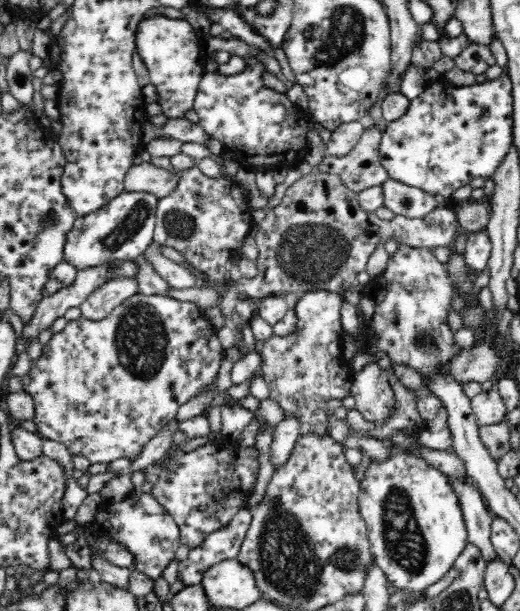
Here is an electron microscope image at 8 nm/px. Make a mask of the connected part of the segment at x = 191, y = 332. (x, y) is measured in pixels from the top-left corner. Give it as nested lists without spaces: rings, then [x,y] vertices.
[[[139,293],[129,297],[118,305],[107,317],[99,321],[89,321],[79,316],[79,319],[68,320],[63,330],[53,332],[49,343],[43,345],[42,355],[37,359],[29,359],[29,371],[21,376],[22,389],[32,398],[35,415],[31,419],[36,426],[36,431],[43,439],[64,443],[72,453],[79,453],[86,457],[92,464],[111,463],[116,459],[127,458],[130,463],[139,459],[140,453],[146,443],[149,443],[159,429],[171,422],[177,415],[178,409],[189,401],[193,395],[199,394],[203,385],[213,383],[219,365],[224,358],[225,351],[217,340],[218,329],[213,328],[207,321],[203,311],[197,309],[195,302],[179,301],[166,295],[141,295]]]

